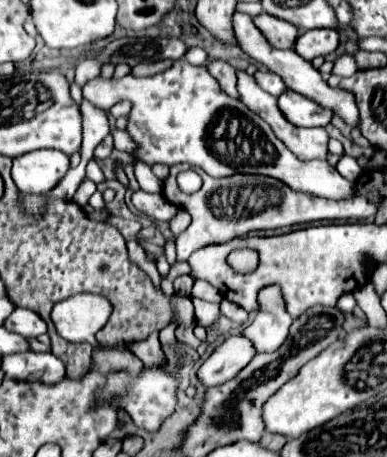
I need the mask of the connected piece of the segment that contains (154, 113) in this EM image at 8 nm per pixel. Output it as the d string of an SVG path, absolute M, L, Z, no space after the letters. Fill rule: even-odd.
M178 59L170 69L152 77L126 75L120 81L110 81L98 76L83 87L82 95L103 110L109 99L108 105L118 103L118 99L130 99L132 109L126 133L130 133L138 147L138 159L150 167L156 163L168 167L176 163L200 163L210 177L232 177L236 173L266 175L286 183L294 191L316 197L344 199L352 195L352 181L344 179L328 161L298 159L280 143L264 119L252 113L240 99L226 95L204 65L194 67L186 59Z

